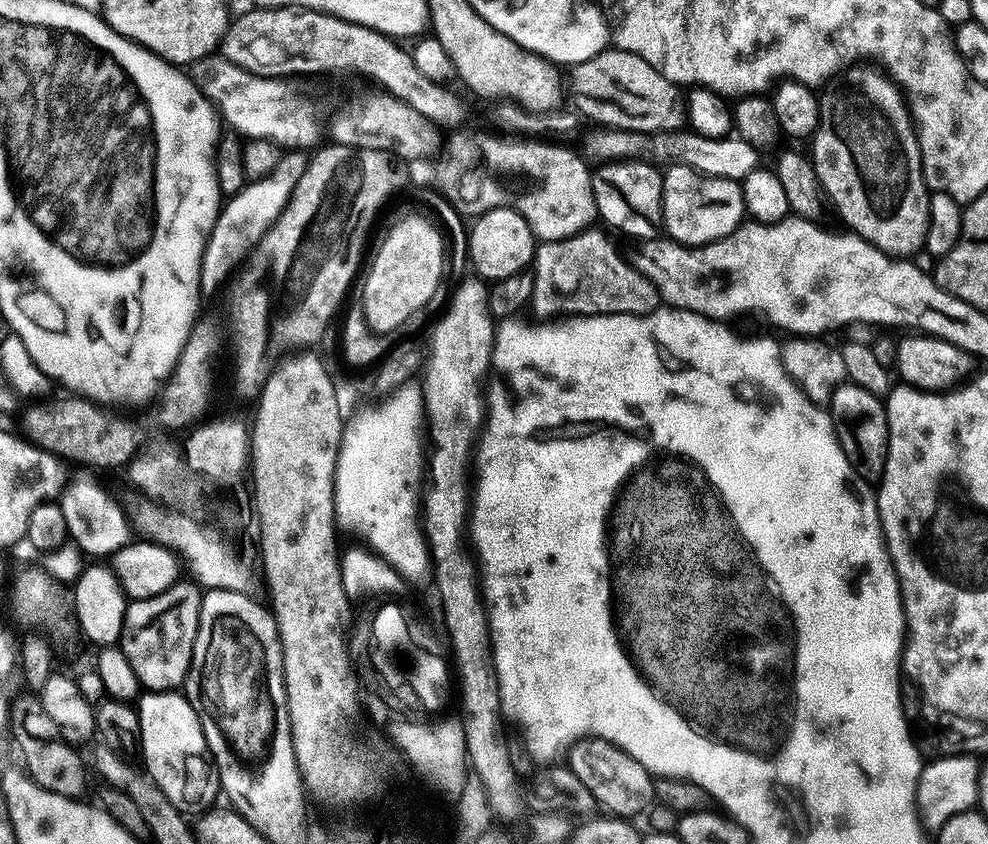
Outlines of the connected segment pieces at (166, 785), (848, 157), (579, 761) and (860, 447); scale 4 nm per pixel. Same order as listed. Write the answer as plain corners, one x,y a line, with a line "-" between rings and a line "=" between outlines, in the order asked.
179,691
149,692
139,697
140,719
138,748
144,751
144,764
148,779
153,780
170,798
173,806
189,810
208,792
210,757
208,743
201,732
196,715
186,697
=
857,62
845,67
843,70
837,72
827,87
819,93
820,125
817,126
815,132
810,137
810,145
812,144
810,159
814,170
818,174
818,182
820,183
823,195
830,201
831,207
832,204
836,207
837,214
849,224
845,225
855,235
861,236
863,240
870,242
878,250
885,252
887,256
893,258
911,258
916,251
923,249
924,238
928,233
928,197
930,195
930,189
928,183
924,180
924,171
922,170
920,138
918,129
912,119
910,108
906,103
904,92
893,83
887,71
881,70
879,67
877,67
878,69
871,68
868,64
871,63
=
599,738
577,740
566,753
566,764
581,779
595,803
605,808
605,813
621,818
636,818
640,811
641,815
653,803
653,773
630,758
630,754
623,752
617,744
=
845,382
834,390
830,415
838,442
856,473
869,482
879,481
888,453
888,410
885,401
870,394
870,390
862,390
862,386

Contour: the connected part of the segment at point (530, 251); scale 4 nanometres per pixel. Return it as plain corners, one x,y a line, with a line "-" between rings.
495,208
475,217
468,232
468,260
477,277
485,282
499,282
525,271
531,265
538,247
535,234
526,218
513,208

